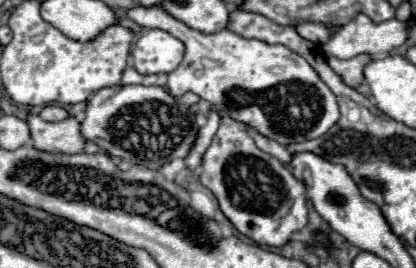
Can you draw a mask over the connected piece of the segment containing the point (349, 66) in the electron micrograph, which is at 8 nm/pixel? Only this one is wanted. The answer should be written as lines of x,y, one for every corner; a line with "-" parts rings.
358,55
356,59
348,59
348,61
328,61
328,65
330,65
336,73
342,75
342,79
344,79
346,85
358,87
358,85
362,83
362,79
364,79
362,69
364,69
364,65
366,65
368,61
372,61
368,55

